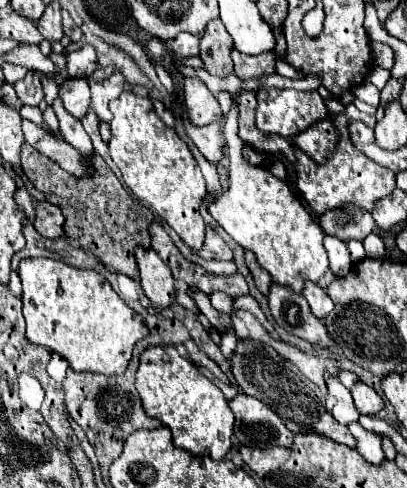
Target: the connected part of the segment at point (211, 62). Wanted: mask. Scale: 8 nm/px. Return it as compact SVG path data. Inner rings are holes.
M220 19L210 21L204 35L200 37L200 51L202 51L200 57L204 61L206 71L218 77L233 74L233 61L230 59L232 49L232 37L228 37L228 31L224 29L222 21Z

